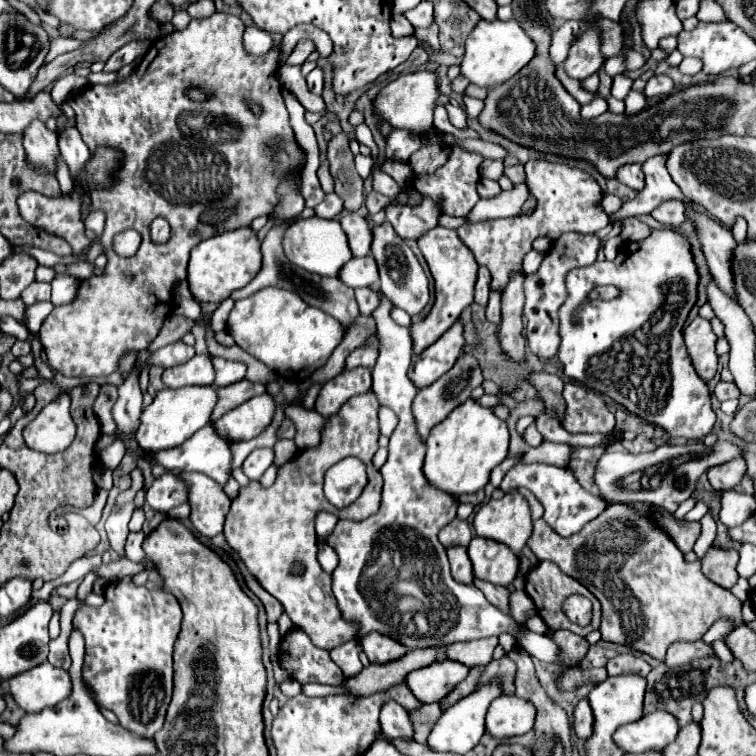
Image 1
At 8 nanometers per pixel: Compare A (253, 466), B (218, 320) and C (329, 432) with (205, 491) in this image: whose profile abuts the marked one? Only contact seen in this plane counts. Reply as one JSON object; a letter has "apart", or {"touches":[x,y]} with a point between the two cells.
{"A":"apart","B":"apart","C":{"touches":[226,516]}}

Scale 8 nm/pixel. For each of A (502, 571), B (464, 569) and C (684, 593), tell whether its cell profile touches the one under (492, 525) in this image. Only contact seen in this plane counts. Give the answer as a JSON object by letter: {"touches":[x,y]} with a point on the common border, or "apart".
{"A":{"touches":[500,542]},"B":"apart","C":{"touches":[531,532]}}

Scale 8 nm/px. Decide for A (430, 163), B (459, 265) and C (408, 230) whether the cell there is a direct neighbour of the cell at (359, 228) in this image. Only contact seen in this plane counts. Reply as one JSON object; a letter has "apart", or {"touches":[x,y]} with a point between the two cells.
{"A":"apart","B":"apart","C":"apart"}

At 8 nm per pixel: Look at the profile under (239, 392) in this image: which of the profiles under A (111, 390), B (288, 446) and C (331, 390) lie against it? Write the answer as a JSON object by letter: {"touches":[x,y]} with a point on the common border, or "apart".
{"A":"apart","B":"apart","C":"apart"}

